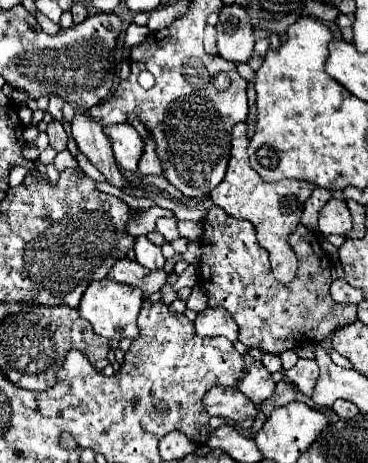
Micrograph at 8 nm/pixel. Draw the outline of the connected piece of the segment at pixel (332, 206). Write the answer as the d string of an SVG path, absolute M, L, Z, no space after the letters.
M331 198L319 212L319 230L323 234L345 234L351 230L351 214L341 198Z

